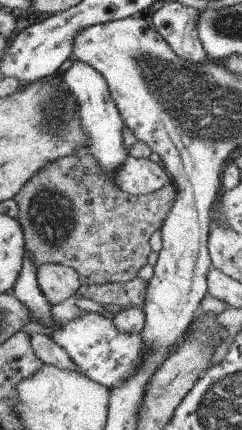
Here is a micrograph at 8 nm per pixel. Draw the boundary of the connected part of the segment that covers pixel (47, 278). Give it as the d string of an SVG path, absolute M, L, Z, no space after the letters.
M58 263L42 264L36 276L40 290L51 305L73 297L81 287L78 272Z

